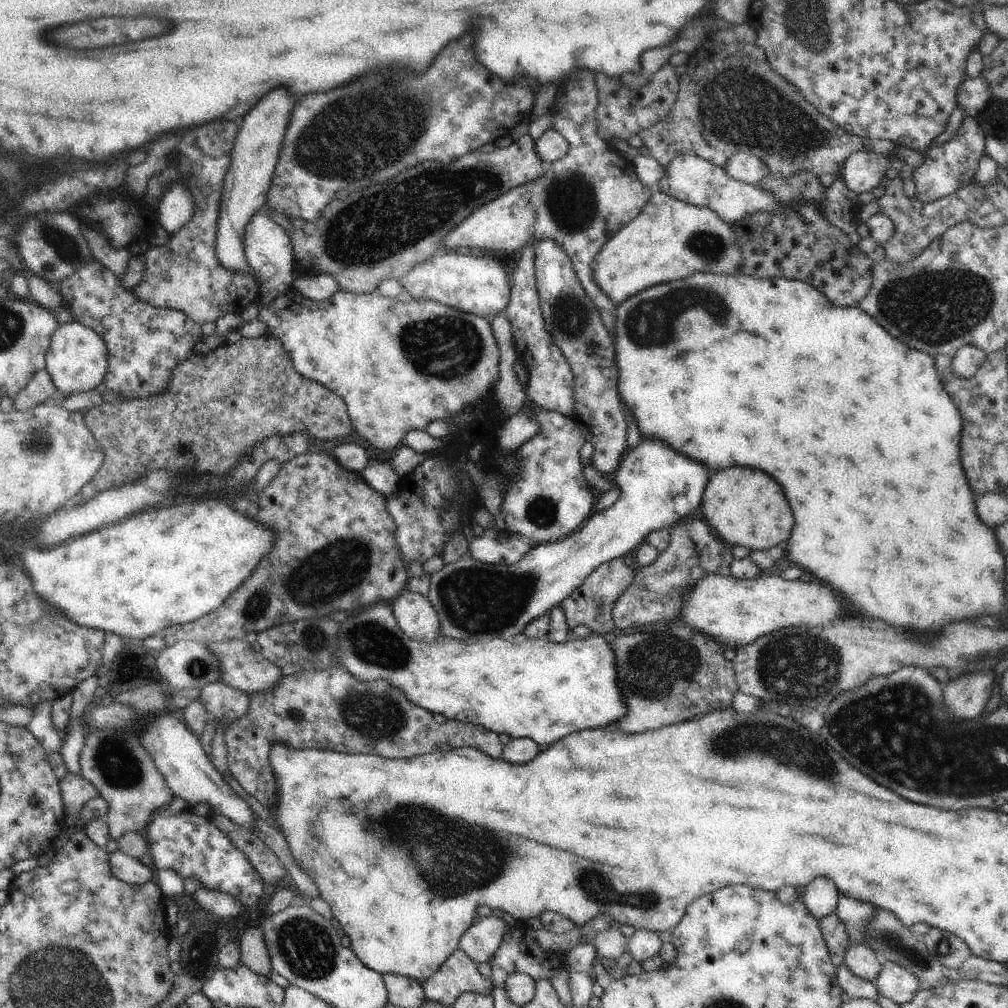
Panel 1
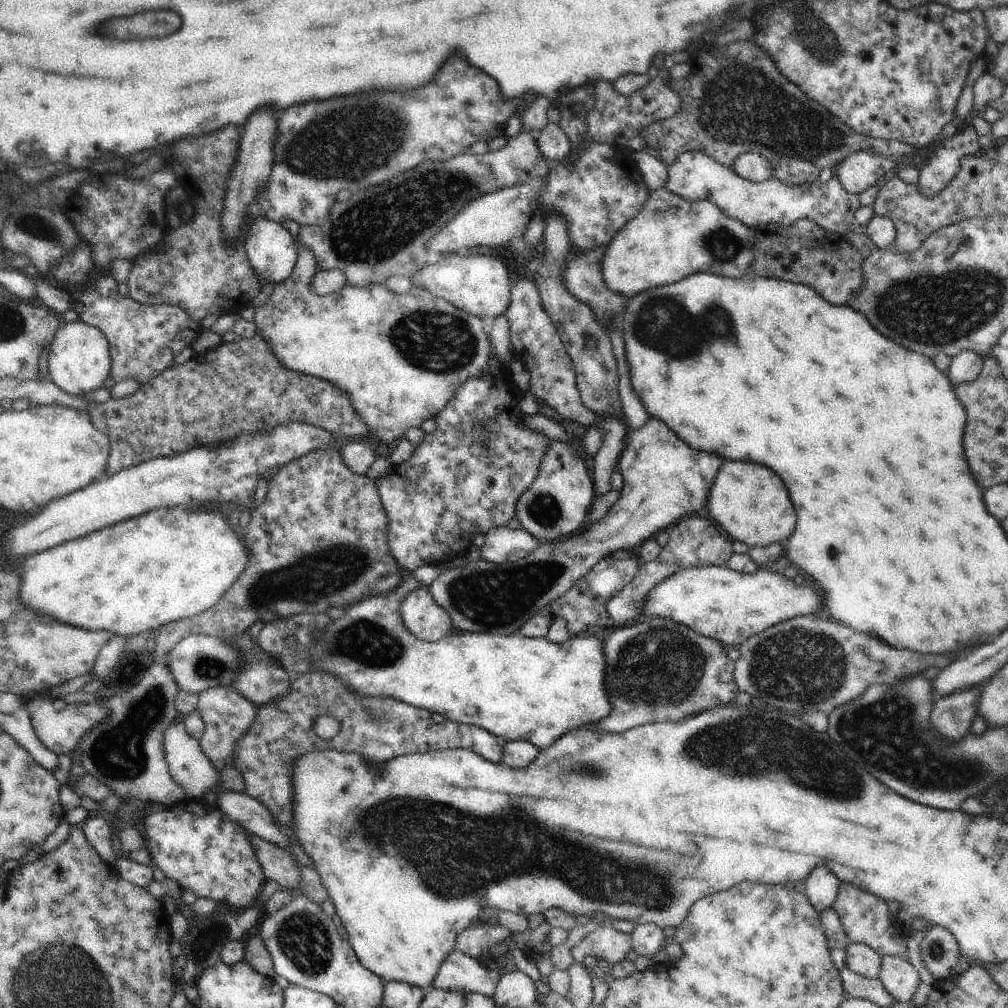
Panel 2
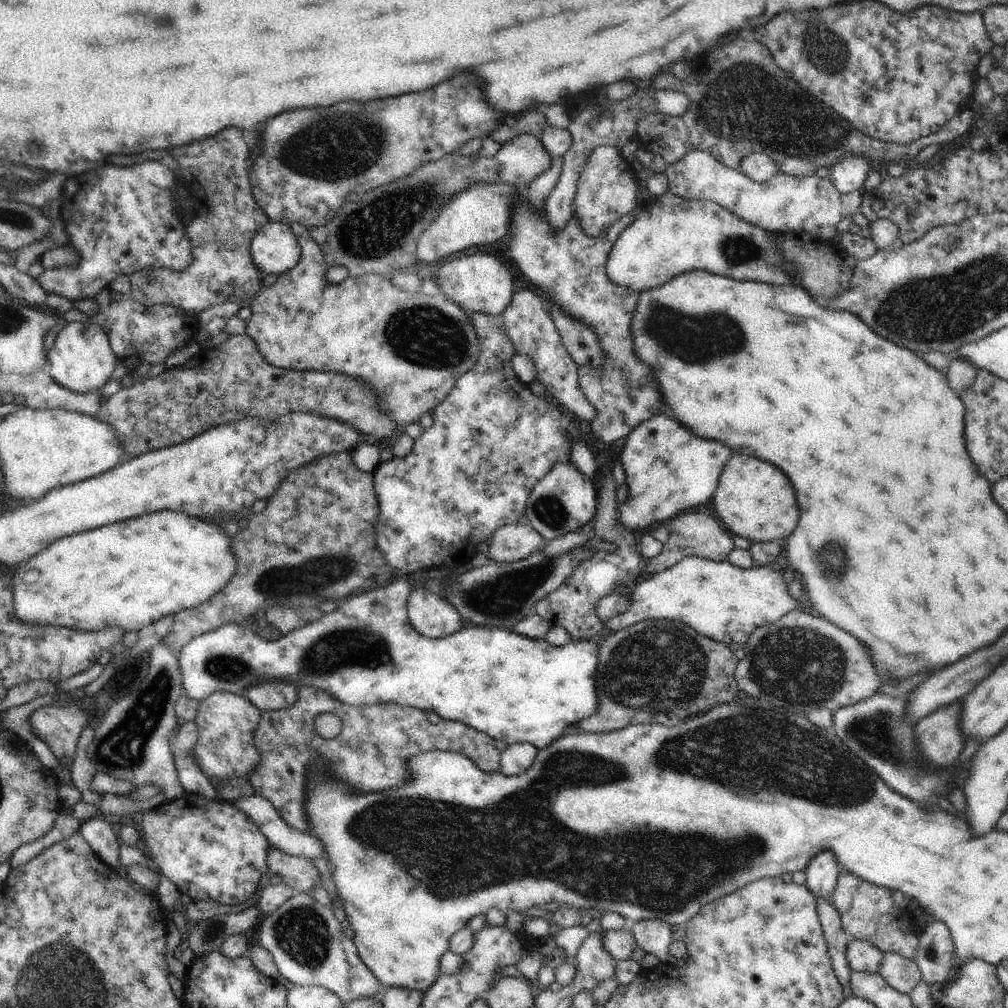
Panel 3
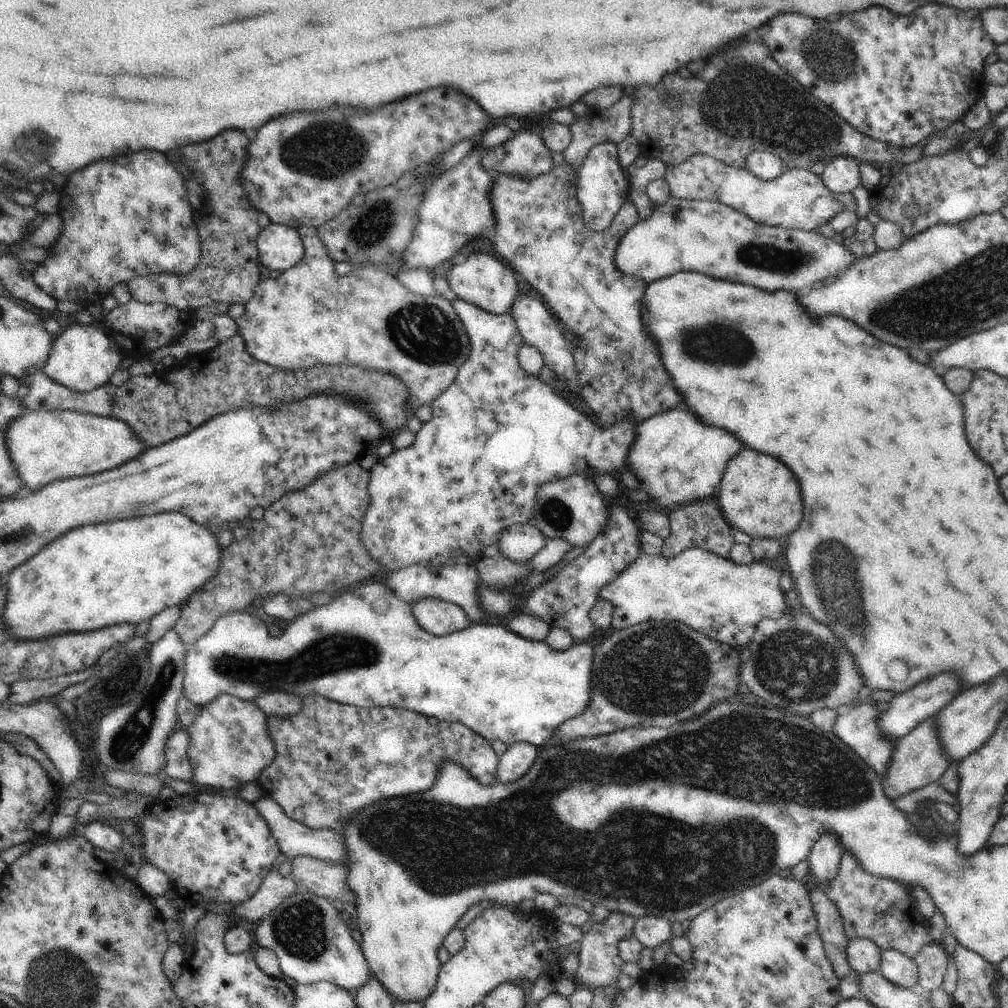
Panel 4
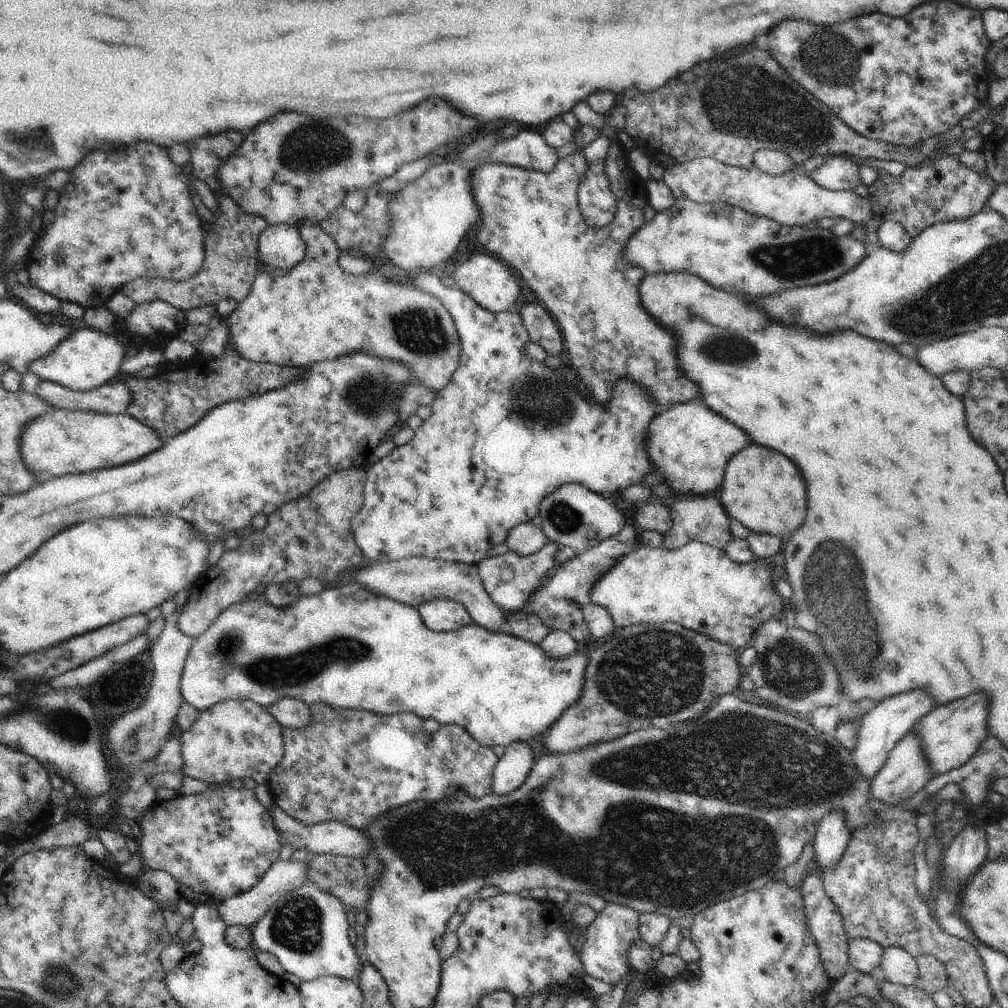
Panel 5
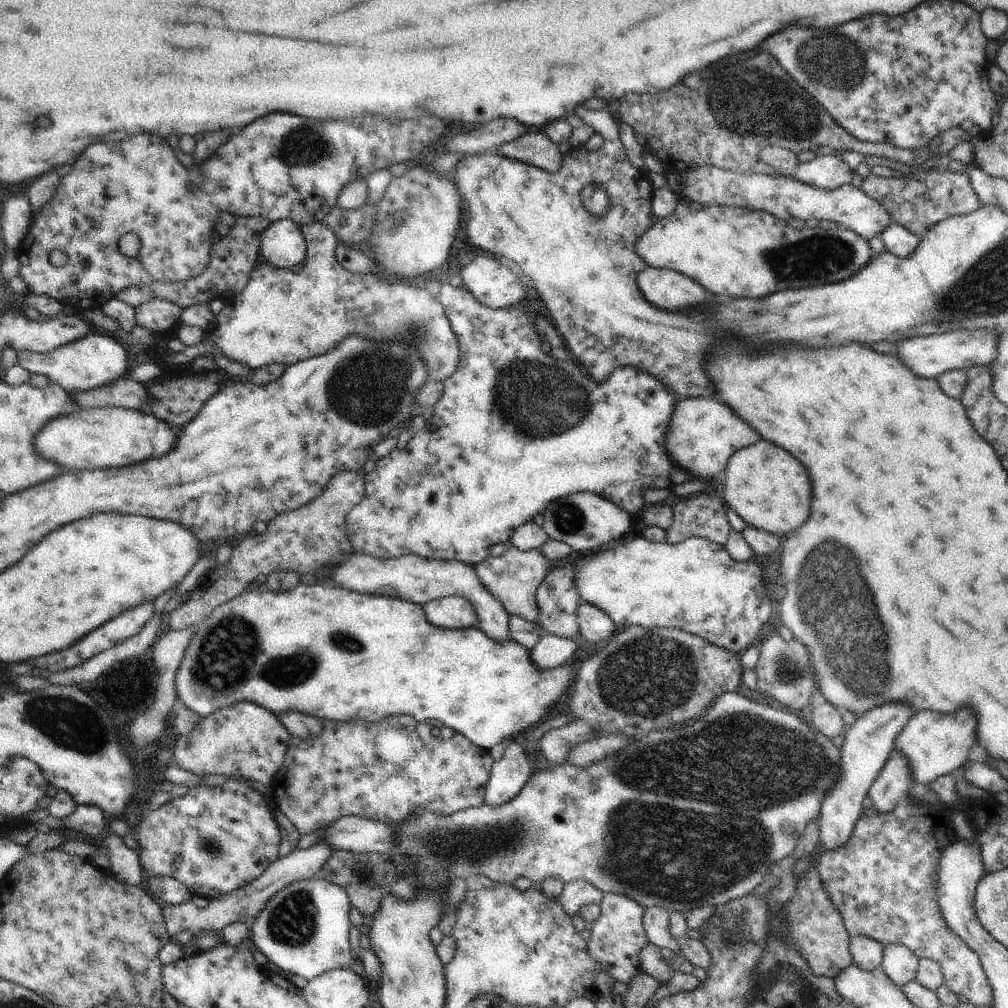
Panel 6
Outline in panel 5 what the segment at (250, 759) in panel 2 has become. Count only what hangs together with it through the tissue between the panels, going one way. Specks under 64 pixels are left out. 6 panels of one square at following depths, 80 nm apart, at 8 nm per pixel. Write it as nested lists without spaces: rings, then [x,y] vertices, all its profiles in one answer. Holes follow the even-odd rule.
[[[326,703],[309,704],[309,711],[312,719],[302,728],[282,727],[283,738],[283,759],[272,768],[267,776],[267,788],[273,799],[274,804],[278,805],[290,818],[299,820],[305,825],[317,825],[326,821],[338,821],[346,826],[355,829],[363,829],[369,825],[379,814],[391,811],[393,808],[411,803],[413,800],[425,800],[433,803],[445,797],[456,786],[465,788],[467,793],[475,797],[481,797],[491,792],[493,787],[493,772],[498,756],[492,751],[492,748],[481,745],[472,735],[463,727],[457,724],[441,725],[441,728],[430,734],[422,727],[425,719],[414,713],[394,713],[391,715],[381,715],[362,709],[337,709]]]

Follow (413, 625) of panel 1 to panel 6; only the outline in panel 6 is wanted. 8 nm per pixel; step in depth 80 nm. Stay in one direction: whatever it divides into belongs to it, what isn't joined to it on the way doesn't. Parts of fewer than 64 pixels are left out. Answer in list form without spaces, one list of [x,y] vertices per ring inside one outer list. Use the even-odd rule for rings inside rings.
[[[451,596],[434,599],[423,606],[426,618],[434,626],[447,629],[467,629],[477,623],[473,604],[464,597]]]

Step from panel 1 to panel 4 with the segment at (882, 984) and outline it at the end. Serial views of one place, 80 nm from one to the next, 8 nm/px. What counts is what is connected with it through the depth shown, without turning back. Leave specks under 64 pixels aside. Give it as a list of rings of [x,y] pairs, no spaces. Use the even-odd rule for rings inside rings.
[[[893,949],[882,952],[880,969],[876,970],[876,974],[906,989],[916,985],[919,978],[916,962]]]

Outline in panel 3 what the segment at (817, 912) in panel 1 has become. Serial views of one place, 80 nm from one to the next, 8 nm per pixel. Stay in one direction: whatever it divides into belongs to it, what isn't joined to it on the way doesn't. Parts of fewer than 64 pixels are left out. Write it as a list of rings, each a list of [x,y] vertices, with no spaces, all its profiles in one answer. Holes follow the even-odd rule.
[[[822,852],[820,856],[816,856],[816,860],[812,860],[812,864],[808,866],[805,873],[807,877],[804,885],[812,892],[814,899],[830,900],[840,873],[832,854]]]

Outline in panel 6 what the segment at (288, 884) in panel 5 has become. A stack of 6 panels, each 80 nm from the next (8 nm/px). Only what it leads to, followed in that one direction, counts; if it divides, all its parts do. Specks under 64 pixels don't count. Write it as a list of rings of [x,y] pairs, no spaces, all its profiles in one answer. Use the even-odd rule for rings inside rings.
[[[324,840],[314,844],[306,850],[298,849],[290,852],[287,856],[277,859],[273,864],[270,864],[264,873],[250,882],[243,888],[234,890],[230,894],[226,894],[221,898],[210,901],[207,908],[198,908],[194,902],[190,899],[180,906],[171,905],[162,910],[162,916],[167,927],[168,935],[173,939],[182,932],[190,932],[193,936],[198,935],[202,931],[220,932],[226,926],[233,924],[234,922],[244,922],[251,924],[256,916],[260,915],[262,908],[266,905],[266,902],[276,896],[276,892],[284,890],[288,884],[292,882],[298,882],[298,880],[307,880],[313,878],[316,872],[320,868],[324,868],[324,864],[330,860],[330,856],[334,854],[336,850],[326,844]]]

